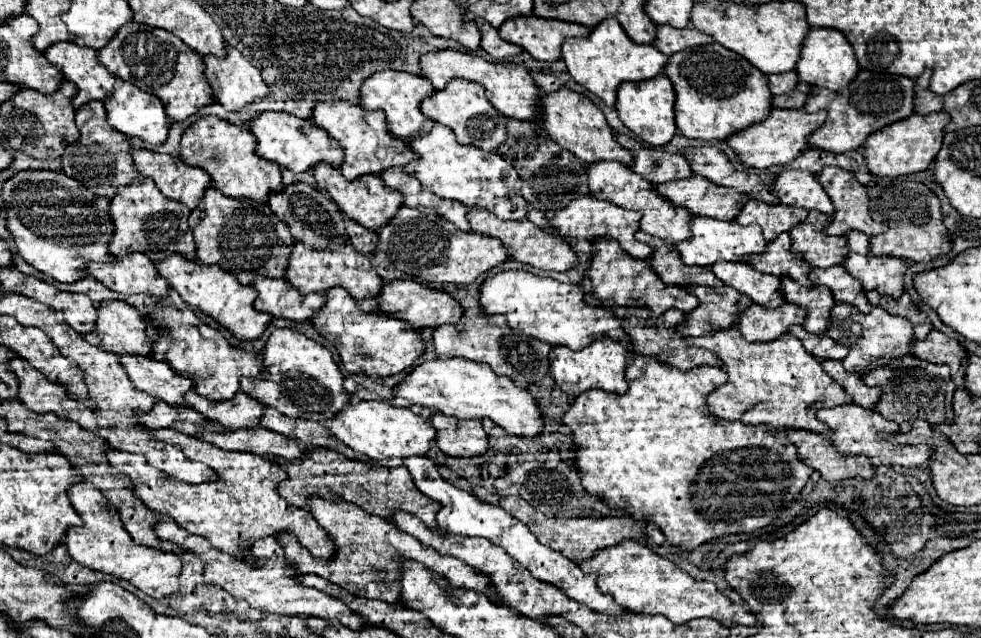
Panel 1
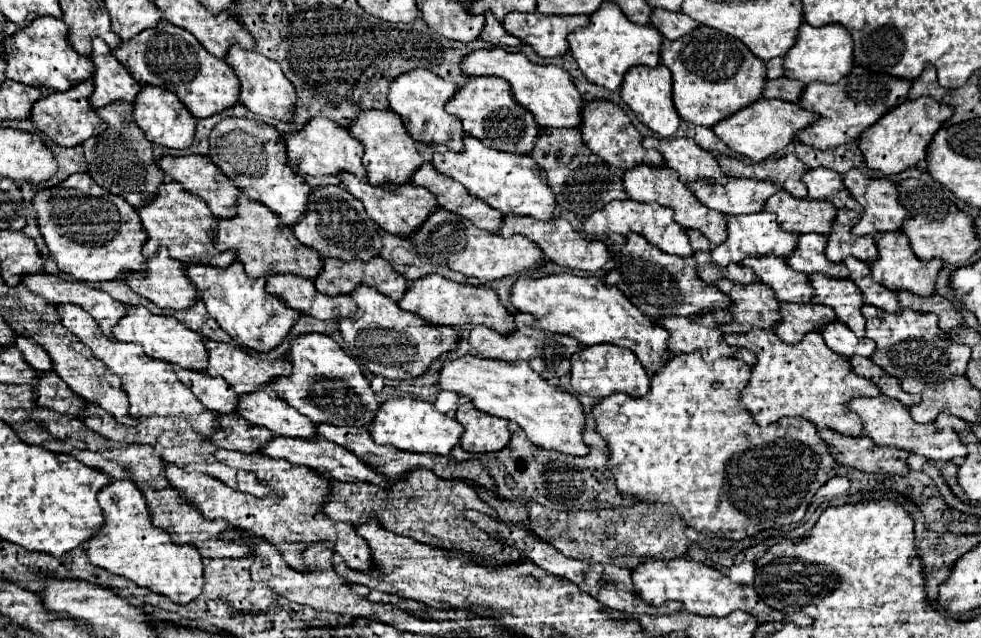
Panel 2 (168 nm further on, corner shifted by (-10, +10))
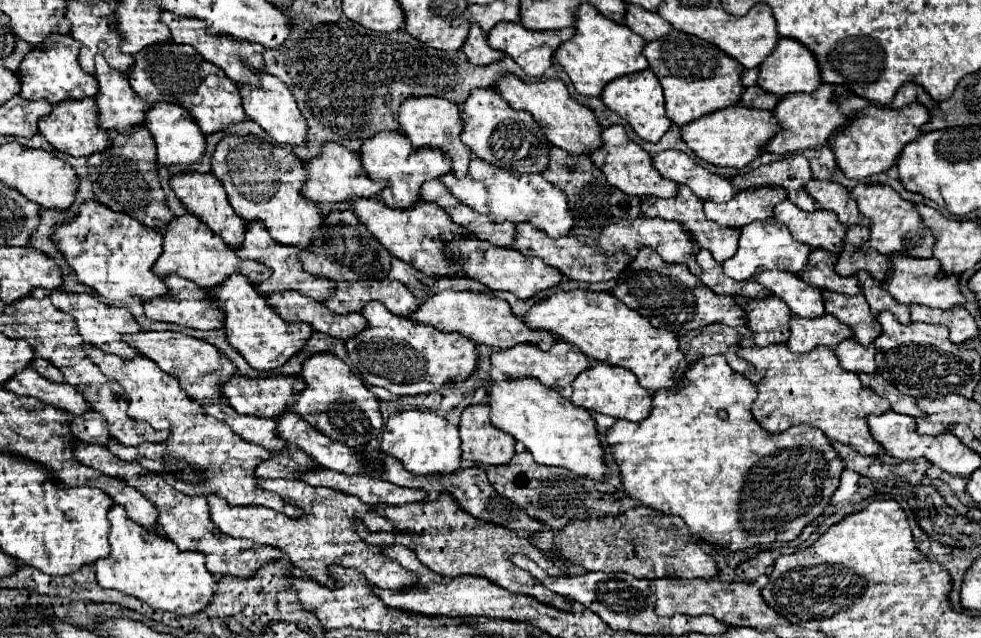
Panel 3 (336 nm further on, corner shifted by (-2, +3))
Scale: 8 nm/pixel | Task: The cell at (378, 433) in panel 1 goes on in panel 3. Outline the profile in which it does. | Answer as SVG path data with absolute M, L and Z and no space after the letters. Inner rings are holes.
M410 409L410 411L390 413L390 417L384 425L384 431L382 431L380 451L390 457L396 457L404 465L404 469L414 471L416 475L454 473L460 469L458 427L430 411Z

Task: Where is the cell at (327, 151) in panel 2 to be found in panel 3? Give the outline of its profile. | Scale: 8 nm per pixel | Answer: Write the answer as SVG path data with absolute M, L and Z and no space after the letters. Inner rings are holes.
M324 143L324 147L320 147L320 155L306 161L304 169L308 179L302 185L302 193L316 203L318 201L336 203L336 201L350 201L356 197L376 197L384 189L384 183L376 183L364 173L360 157L354 151L340 147L340 143Z

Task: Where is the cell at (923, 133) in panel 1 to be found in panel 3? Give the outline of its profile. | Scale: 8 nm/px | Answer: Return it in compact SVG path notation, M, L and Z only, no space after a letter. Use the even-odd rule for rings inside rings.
M910 103L906 107L892 109L892 107L880 107L880 105L870 105L862 109L852 123L836 133L830 139L830 147L834 149L836 163L844 171L846 177L850 179L864 179L870 175L878 175L888 171L890 167L896 165L904 145L914 141L922 131L920 127L930 121L930 113L924 105L920 103Z

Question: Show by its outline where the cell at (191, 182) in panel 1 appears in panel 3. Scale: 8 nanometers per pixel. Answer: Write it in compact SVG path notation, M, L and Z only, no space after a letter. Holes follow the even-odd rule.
M186 171L186 173L178 173L172 175L170 179L170 187L176 193L176 197L184 203L184 207L194 213L202 223L206 223L216 235L220 235L224 239L226 245L230 247L240 247L244 241L244 219L240 219L224 193L224 187L218 183L218 179L212 173L198 173L198 171Z

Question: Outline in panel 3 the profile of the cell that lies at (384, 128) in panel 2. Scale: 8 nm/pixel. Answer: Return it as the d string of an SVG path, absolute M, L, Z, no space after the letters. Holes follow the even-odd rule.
M380 131L380 135L372 135L372 139L364 141L360 147L360 159L366 175L372 181L386 181L384 191L380 191L378 199L382 199L388 207L406 209L420 197L420 187L428 179L436 179L442 173L452 169L452 161L440 149L412 149L408 137L400 131Z

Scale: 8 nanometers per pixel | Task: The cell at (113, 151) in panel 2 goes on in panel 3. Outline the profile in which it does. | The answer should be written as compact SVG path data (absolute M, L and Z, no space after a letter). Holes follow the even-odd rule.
M132 127L132 131L108 131L110 147L88 157L88 177L100 203L114 211L122 211L138 219L144 227L162 229L174 213L166 205L166 195L158 181L156 147L148 129Z

